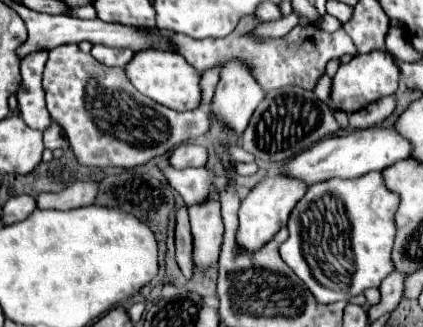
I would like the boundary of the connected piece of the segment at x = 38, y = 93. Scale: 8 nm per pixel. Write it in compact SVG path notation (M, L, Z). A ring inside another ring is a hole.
M28 55L24 63L20 63L22 85L16 93L20 117L26 121L28 127L44 131L50 125L50 115L44 103L44 89L42 89L42 69L44 59L48 55Z

